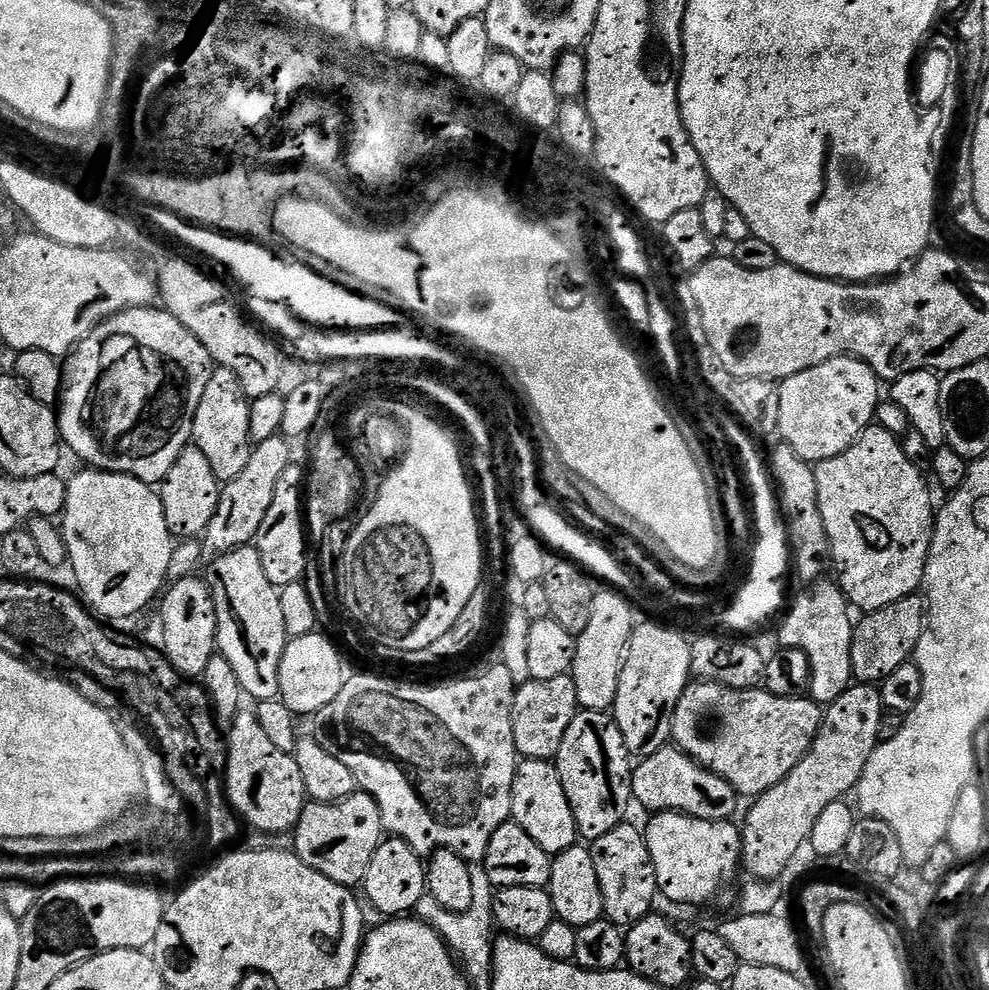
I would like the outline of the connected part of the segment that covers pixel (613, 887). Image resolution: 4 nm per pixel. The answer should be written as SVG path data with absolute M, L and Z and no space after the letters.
M632 822L622 823L602 838L591 841L590 851L594 858L594 870L598 870L598 886L602 886L604 916L621 926L637 924L652 911L652 903L658 900L656 871L646 846L643 831Z

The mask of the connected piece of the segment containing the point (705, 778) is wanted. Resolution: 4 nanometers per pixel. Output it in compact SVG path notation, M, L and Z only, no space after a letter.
M675 746L645 756L635 765L632 794L635 803L649 808L649 813L683 812L684 815L699 820L727 821L742 803L741 797L734 790L734 786L730 786L730 782L726 782L710 769L703 768Z

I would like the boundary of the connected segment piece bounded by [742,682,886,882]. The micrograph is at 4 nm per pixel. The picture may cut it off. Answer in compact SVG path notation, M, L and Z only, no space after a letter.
M853 683L846 689L842 698L833 704L827 705L822 716L820 733L812 743L812 749L801 758L798 766L794 768L778 786L766 790L751 801L752 809L742 823L742 864L752 876L757 876L757 881L775 881L783 877L788 868L788 863L800 852L800 847L807 845L812 838L814 822L818 822L818 814L830 806L830 802L844 800L845 797L860 783L862 774L866 770L866 762L874 754L877 744L881 743L880 727L885 714L884 700L880 696L880 689L875 684Z

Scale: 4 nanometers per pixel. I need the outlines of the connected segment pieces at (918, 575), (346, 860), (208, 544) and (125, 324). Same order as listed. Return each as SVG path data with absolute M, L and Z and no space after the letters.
M870 426L842 454L834 458L826 458L821 464L815 465L816 481L818 482L818 510L822 510L822 522L826 522L826 534L830 538L832 559L835 567L840 567L838 583L848 597L853 609L861 608L861 613L867 614L874 610L882 610L882 606L890 606L890 602L898 602L902 598L919 593L924 582L924 571L928 565L928 555L932 545L932 529L934 527L934 504L932 508L932 492L928 489L925 473L916 468L904 453L901 441L879 426Z
M356 790L335 804L305 803L304 813L294 829L295 836L294 851L306 866L326 874L335 884L360 886L366 878L370 858L374 858L374 850L378 850L380 841L385 839L386 829L378 802L367 792Z
M283 435L266 438L253 447L250 462L246 462L246 470L238 474L238 478L227 481L221 487L218 510L214 510L214 518L210 518L210 526L202 533L203 548L201 558L204 562L217 560L235 548L251 545L255 541L258 530L262 526L262 518L266 518L266 510L270 510L270 502L274 502L274 490L278 490L278 478L293 463L292 448Z
M163 307L125 308L118 315L102 321L82 343L77 344L67 359L63 361L62 367L64 386L58 401L58 423L63 443L67 447L69 444L76 451L77 458L85 460L84 464L89 469L99 469L101 472L120 472L122 475L133 476L151 486L159 485L164 481L166 474L170 474L174 462L178 462L184 449L189 447L192 440L194 414L198 410L198 402L202 394L206 394L206 386L214 371L212 356L199 338L189 328L182 326L182 322L178 322L178 318L174 318Z

